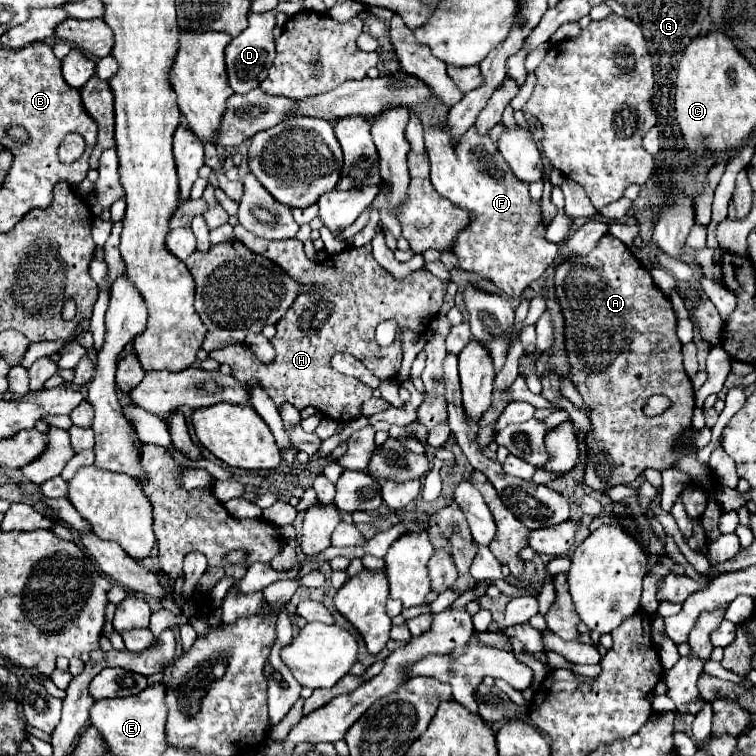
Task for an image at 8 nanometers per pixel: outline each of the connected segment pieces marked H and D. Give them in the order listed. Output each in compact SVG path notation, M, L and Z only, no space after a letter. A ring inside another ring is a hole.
M241 225L235 227L233 237L237 241L241 241L249 251L253 251L253 253L257 253L261 257L267 257L269 261L273 261L287 275L295 277L297 283L301 283L301 285L309 283L309 285L317 287L315 291L307 291L307 293L297 295L297 299L287 309L283 319L279 319L277 335L271 339L271 345L275 349L275 359L271 363L261 363L247 345L231 345L227 349L219 349L219 351L213 351L209 355L209 357L213 357L219 363L229 363L233 367L233 375L245 387L251 381L257 379L267 389L267 393L271 395L275 405L279 405L283 401L289 401L297 409L303 409L307 405L319 407L319 413L327 413L327 417L331 417L333 421L351 421L351 419L359 417L361 415L361 405L367 399L371 399L371 387L361 383L361 381L357 381L357 379L353 379L353 377L347 377L347 375L341 375L341 373L333 373L331 357L335 353L351 353L353 357L363 361L365 367L369 367L369 371L375 377L379 377L379 379L397 377L399 367L401 367L401 357L403 357L403 339L399 337L391 347L379 347L377 341L375 341L375 327L377 327L377 323L381 323L385 319L395 319L399 323L399 327L411 329L415 333L427 333L427 325L429 325L431 317L439 313L439 307L443 303L443 283L433 273L429 273L427 269L421 269L421 271L415 271L413 275L409 275L403 281L393 279L373 259L371 245L363 245L359 249L343 249L337 255L329 255L321 263L313 263L313 261L307 261L303 243L295 238L287 239L287 241L259 239L253 233L247 233L247 229L243 229Z
M281 2L277 5L277 9L267 11L267 13L249 13L249 25L247 29L237 35L235 39L231 39L231 43L225 47L225 63L227 63L227 77L229 77L229 85L235 93L247 93L255 87L259 87L259 83L267 77L267 71L271 69L273 61L275 61L275 43L273 43L273 27L277 25L275 17L279 11L289 13L292 16L304 10L303 3Z

